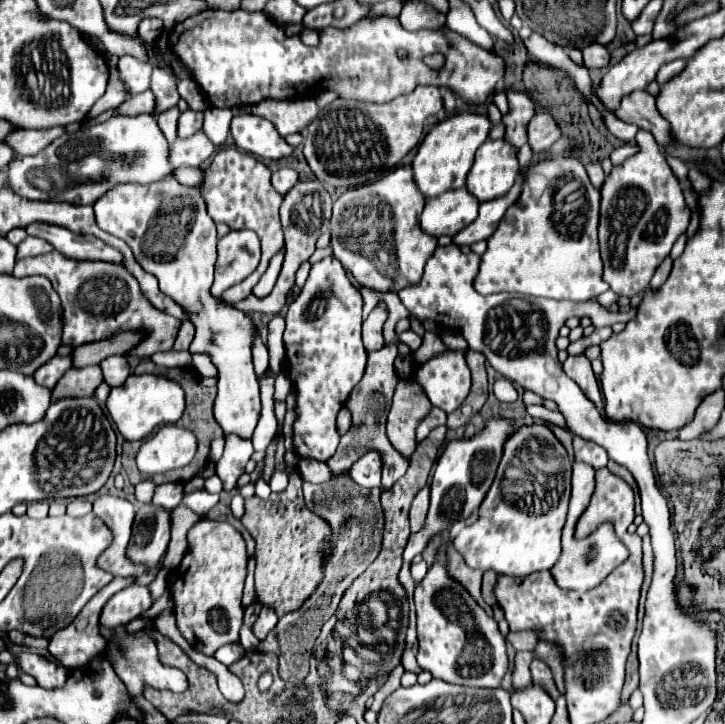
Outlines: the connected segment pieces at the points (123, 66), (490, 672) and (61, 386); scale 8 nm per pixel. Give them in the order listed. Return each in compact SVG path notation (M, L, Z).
M124 55L118 61L118 77L124 83L126 93L130 97L134 97L150 87L150 73L152 73L152 65L142 63L140 59L136 59L132 55Z
M440 551L438 561L430 567L428 575L416 585L414 603L418 615L418 665L424 671L430 671L432 677L468 685L468 687L500 687L502 677L508 669L508 655L506 655L506 641L498 631L498 623L470 597L470 593L456 581L452 581L444 571L444 551Z
M82 367L82 369L68 369L64 377L52 389L52 403L66 399L66 397L90 397L94 389L102 383L100 367Z

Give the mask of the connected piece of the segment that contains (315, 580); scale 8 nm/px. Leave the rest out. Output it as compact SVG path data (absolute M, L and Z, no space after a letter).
M298 471L290 473L290 485L284 493L272 493L268 499L246 499L246 513L242 517L242 525L256 541L256 601L262 607L274 609L278 617L300 609L316 593L324 577L326 553L332 549L332 529L304 505L302 483Z

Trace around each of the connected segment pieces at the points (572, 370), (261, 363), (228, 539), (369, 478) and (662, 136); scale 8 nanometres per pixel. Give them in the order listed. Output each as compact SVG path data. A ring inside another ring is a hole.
M578 355L578 357L568 357L564 361L564 373L578 383L578 387L584 391L584 395L596 405L596 407L602 407L602 395L600 395L600 387L598 387L598 381L594 377L594 371L590 367L590 361L584 357L584 355Z
M260 337L256 339L256 347L252 349L254 351L254 361L256 361L256 377L260 377L266 369L268 369L268 349L266 345L260 341Z
M200 519L188 531L188 551L182 563L170 575L170 593L176 609L176 623L180 623L180 633L196 651L214 655L218 647L238 641L238 631L244 623L242 589L246 565L246 543L230 523ZM214 609L216 627L212 619Z
M368 451L366 455L362 455L354 465L352 465L352 469L350 469L350 477L358 483L358 485L362 485L362 487L366 487L366 489L370 489L370 487L380 487L380 467L382 467L382 463L380 463L380 455L376 453L376 451Z
M634 91L622 97L620 105L614 109L614 115L626 123L634 123L642 129L648 129L658 145L672 145L674 141L668 137L668 123L660 117L654 97L646 91Z

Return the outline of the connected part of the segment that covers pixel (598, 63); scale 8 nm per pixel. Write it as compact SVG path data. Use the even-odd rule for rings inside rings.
M590 43L586 47L582 47L582 55L584 55L584 65L588 69L600 69L600 67L606 67L608 61L610 61L610 53L604 45L598 45L598 43Z

